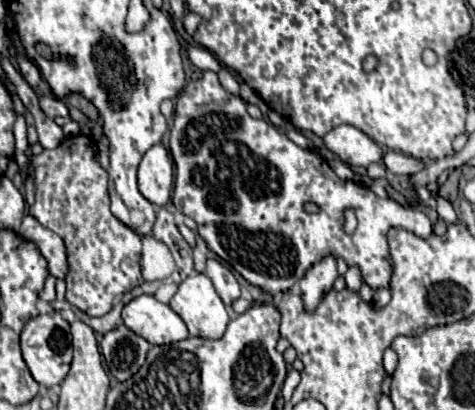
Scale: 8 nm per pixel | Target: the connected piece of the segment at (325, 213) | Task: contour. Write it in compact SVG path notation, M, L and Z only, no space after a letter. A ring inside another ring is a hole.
M204 72L200 80L186 84L178 96L174 126L170 130L170 150L176 164L172 204L198 224L198 234L214 254L230 264L248 284L262 288L270 296L294 288L324 254L332 254L348 266L360 268L362 280L372 290L390 288L392 260L386 238L388 230L402 228L418 238L432 234L432 222L424 212L400 206L390 198L380 198L370 188L352 180L340 180L320 154L296 146L272 122L250 118L246 102L240 96L228 94L214 72ZM308 202L316 204L318 212L306 212L304 204ZM346 210L354 210L358 218L352 234L344 230Z

